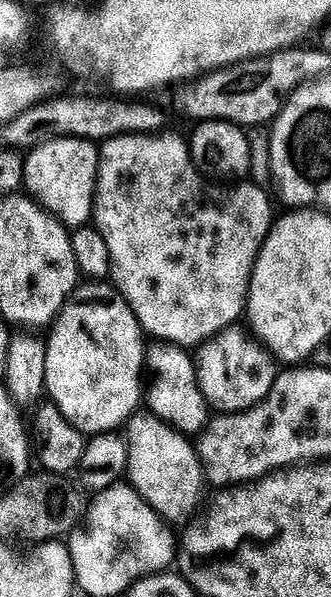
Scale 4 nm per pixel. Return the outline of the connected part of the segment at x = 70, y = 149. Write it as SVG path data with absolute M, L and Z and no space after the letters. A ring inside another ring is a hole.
M54 138L25 155L24 190L43 210L67 228L87 225L94 217L100 150L83 138Z

